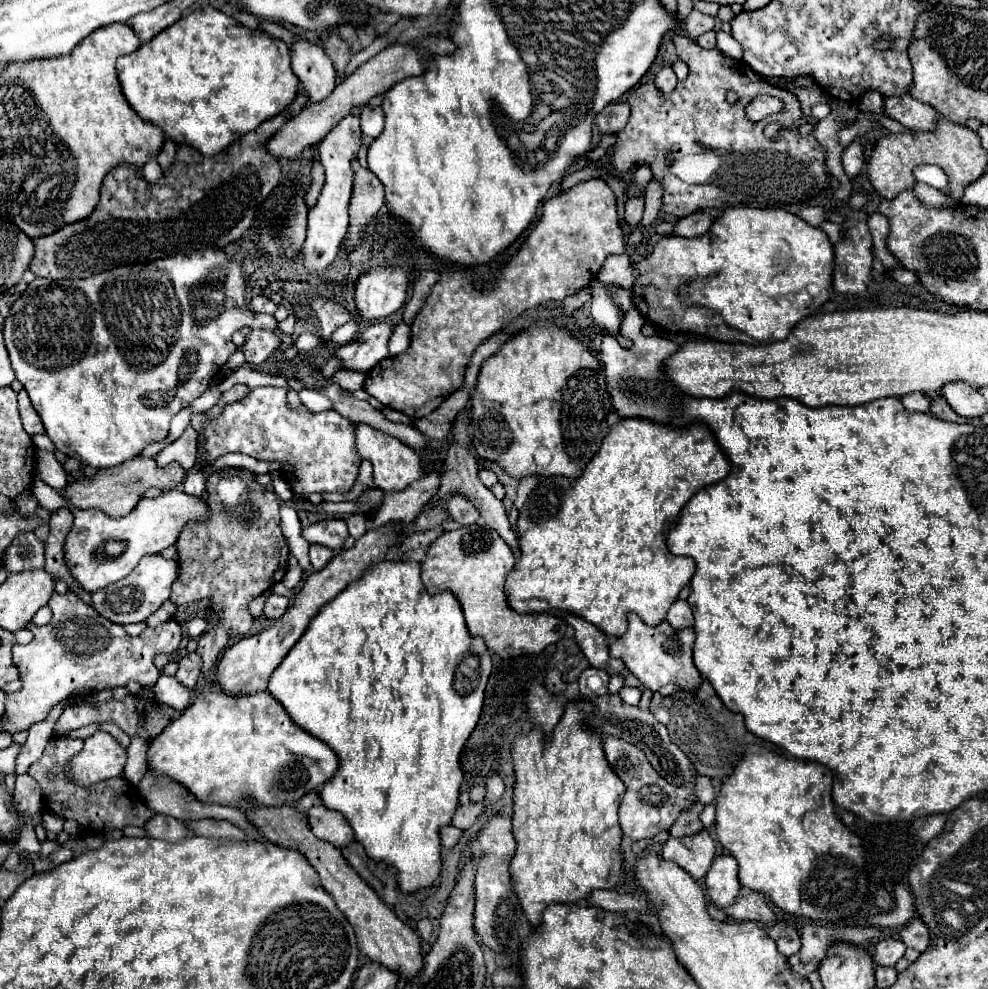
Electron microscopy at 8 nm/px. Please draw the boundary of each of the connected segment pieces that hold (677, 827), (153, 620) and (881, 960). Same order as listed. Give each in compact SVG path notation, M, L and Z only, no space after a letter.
M694 804L694 806L690 806L688 810L684 810L684 812L676 818L676 822L674 822L672 828L668 830L668 834L670 834L670 836L676 836L676 838L682 838L682 836L686 836L686 834L694 834L694 832L702 830L702 822L700 822L700 818L698 818L700 810L702 810L700 804Z
M166 600L154 614L150 614L148 616L148 620L146 620L146 624L148 626L158 626L158 624L162 624L162 622L166 622L166 620L172 620L174 618L174 614L176 614L176 606L172 606L170 604L170 600Z
M882 940L874 948L874 962L880 966L896 966L896 962L904 956L906 946L902 940Z

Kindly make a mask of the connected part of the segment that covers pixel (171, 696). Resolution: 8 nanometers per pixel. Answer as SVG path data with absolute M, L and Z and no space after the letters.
M162 674L154 686L154 698L156 702L174 708L176 712L182 712L190 704L190 690L184 688L174 676Z

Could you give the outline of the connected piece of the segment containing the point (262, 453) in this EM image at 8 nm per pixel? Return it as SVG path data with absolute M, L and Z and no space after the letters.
M260 386L252 388L246 398L228 404L222 414L214 420L208 418L208 414L192 414L192 428L196 430L198 436L202 436L200 444L204 450L204 462L212 464L218 456L228 454L228 452L242 452L248 454L256 460L266 460L266 462L282 462L280 474L286 478L290 486L294 486L294 496L296 498L308 498L310 494L326 494L326 492L340 492L346 494L354 482L356 482L356 472L360 466L360 456L354 448L354 432L352 432L352 422L348 422L344 416L340 416L334 410L324 410L324 412L310 412L306 406L298 406L298 410L292 410L286 402L286 388L276 388L276 386Z

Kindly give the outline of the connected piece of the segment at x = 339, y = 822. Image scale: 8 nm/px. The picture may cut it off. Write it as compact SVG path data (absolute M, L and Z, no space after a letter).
M314 806L306 812L306 816L308 816L310 828L316 838L326 840L326 842L334 844L336 848L342 848L342 846L348 846L350 842L354 842L354 832L346 824L346 820L340 812L330 810L326 806Z

